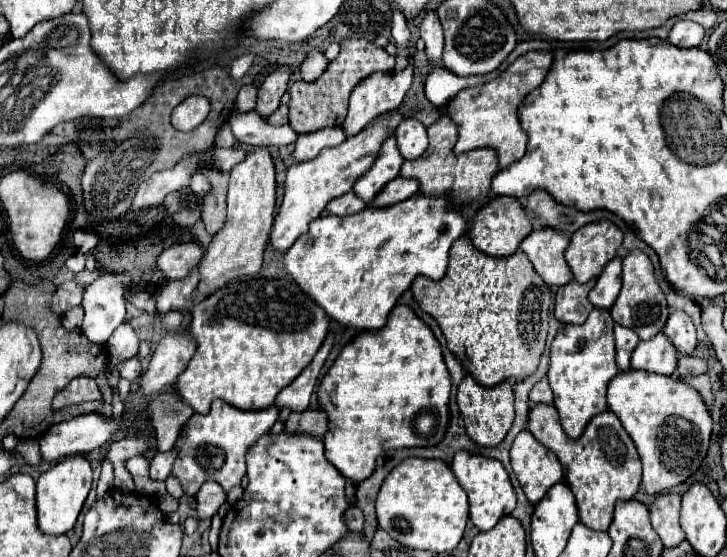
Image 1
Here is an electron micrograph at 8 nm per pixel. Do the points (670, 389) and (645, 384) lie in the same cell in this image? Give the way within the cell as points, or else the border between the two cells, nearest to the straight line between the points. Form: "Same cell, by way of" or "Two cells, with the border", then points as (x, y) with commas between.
Same cell, by way of (658, 386)

